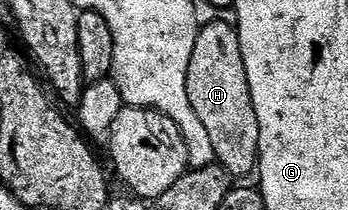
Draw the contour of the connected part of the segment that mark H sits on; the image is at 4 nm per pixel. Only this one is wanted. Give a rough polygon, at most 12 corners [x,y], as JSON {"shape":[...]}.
{"shape":[[199,28],[188,99],[231,178],[255,172],[260,123],[238,30]]}

